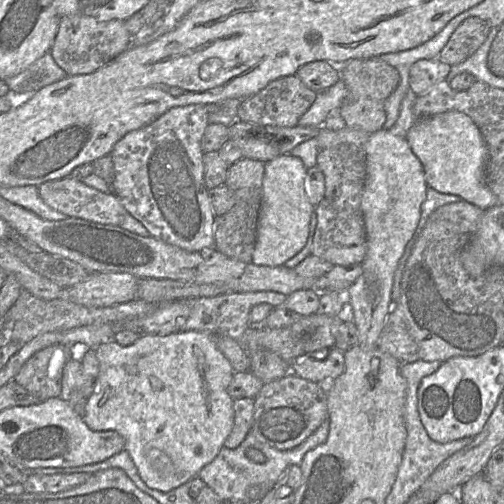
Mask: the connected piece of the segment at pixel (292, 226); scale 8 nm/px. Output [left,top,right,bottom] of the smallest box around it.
[252,154,315,266]

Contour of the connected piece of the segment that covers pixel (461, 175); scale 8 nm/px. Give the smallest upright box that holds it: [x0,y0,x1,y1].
[406,110,498,211]

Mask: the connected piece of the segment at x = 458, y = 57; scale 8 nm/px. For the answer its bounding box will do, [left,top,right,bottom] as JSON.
[438,17,491,66]

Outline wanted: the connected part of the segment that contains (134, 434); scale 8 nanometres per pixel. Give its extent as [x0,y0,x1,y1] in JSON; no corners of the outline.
[83,330,235,493]

